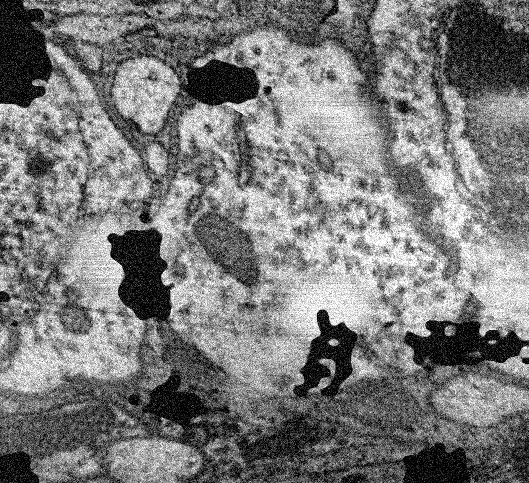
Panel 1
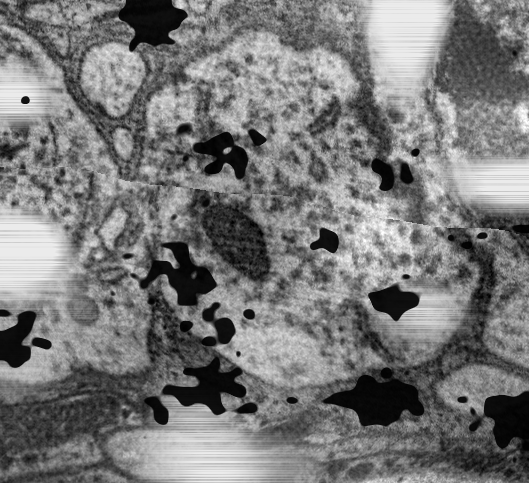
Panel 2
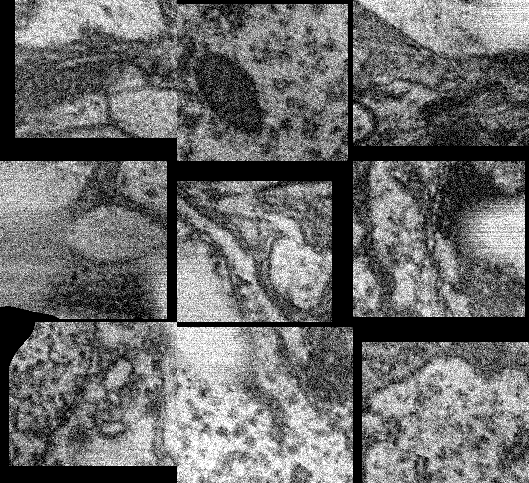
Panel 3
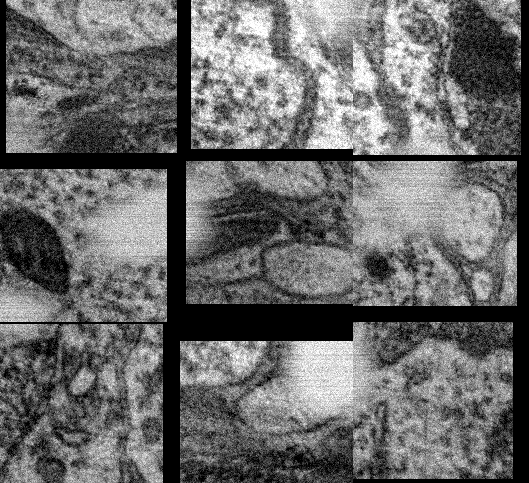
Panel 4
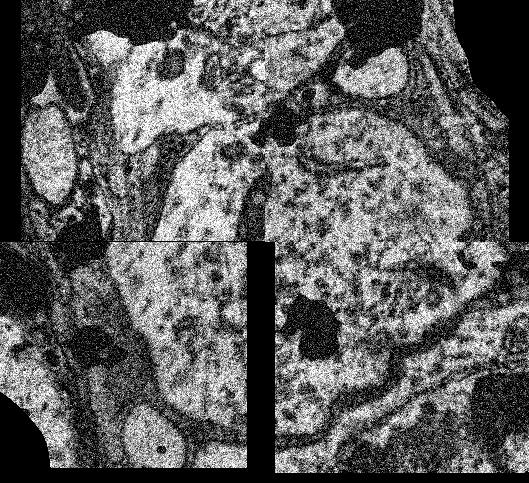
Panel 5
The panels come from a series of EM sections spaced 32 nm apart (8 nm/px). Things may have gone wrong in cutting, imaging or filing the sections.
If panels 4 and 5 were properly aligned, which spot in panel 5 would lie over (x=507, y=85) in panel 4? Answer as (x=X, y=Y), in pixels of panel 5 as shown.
(x=484, y=435)

